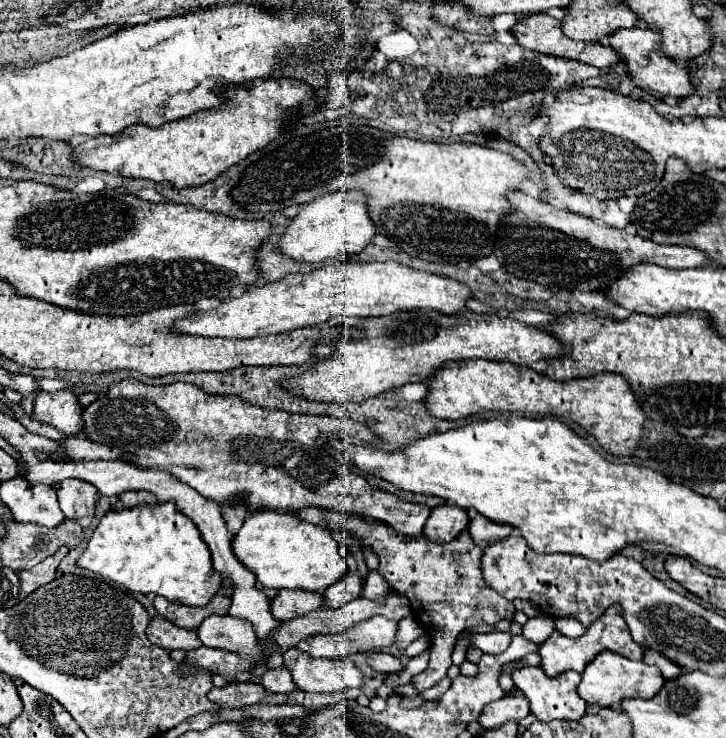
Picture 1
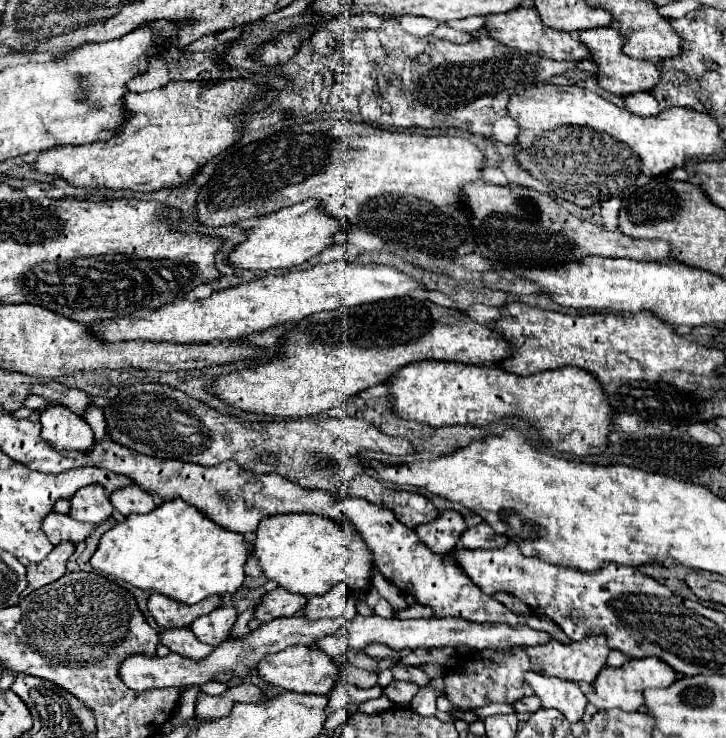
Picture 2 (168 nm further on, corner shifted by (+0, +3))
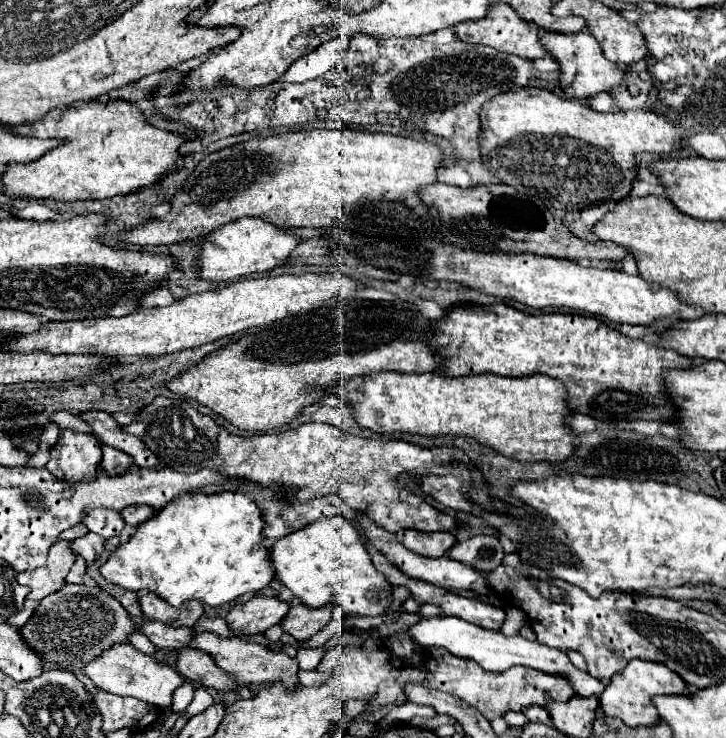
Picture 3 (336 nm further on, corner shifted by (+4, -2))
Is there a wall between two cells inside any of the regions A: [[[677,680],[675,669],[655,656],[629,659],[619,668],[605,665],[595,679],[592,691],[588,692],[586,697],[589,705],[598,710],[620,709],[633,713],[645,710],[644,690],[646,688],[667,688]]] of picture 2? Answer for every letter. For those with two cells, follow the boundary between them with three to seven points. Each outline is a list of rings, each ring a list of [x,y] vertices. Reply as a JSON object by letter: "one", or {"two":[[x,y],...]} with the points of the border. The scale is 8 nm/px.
{"A":"one"}

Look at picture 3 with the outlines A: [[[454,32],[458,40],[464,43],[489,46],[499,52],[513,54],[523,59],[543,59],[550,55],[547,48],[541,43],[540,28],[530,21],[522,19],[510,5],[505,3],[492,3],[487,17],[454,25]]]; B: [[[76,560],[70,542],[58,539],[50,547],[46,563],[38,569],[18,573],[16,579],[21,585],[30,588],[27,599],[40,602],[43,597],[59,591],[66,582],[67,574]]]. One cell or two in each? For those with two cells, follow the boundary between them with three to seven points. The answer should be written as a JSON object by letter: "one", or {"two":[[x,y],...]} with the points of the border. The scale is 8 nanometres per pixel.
{"A":"one","B":"one"}

